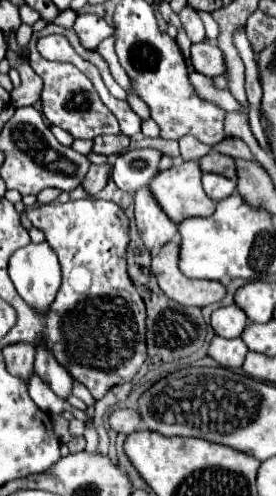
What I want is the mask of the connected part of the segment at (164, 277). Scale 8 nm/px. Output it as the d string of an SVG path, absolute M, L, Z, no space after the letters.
M178 241L166 243L152 257L152 273L160 289L180 305L204 307L206 303L218 303L226 295L226 289L220 281L198 281L188 279L178 269Z

